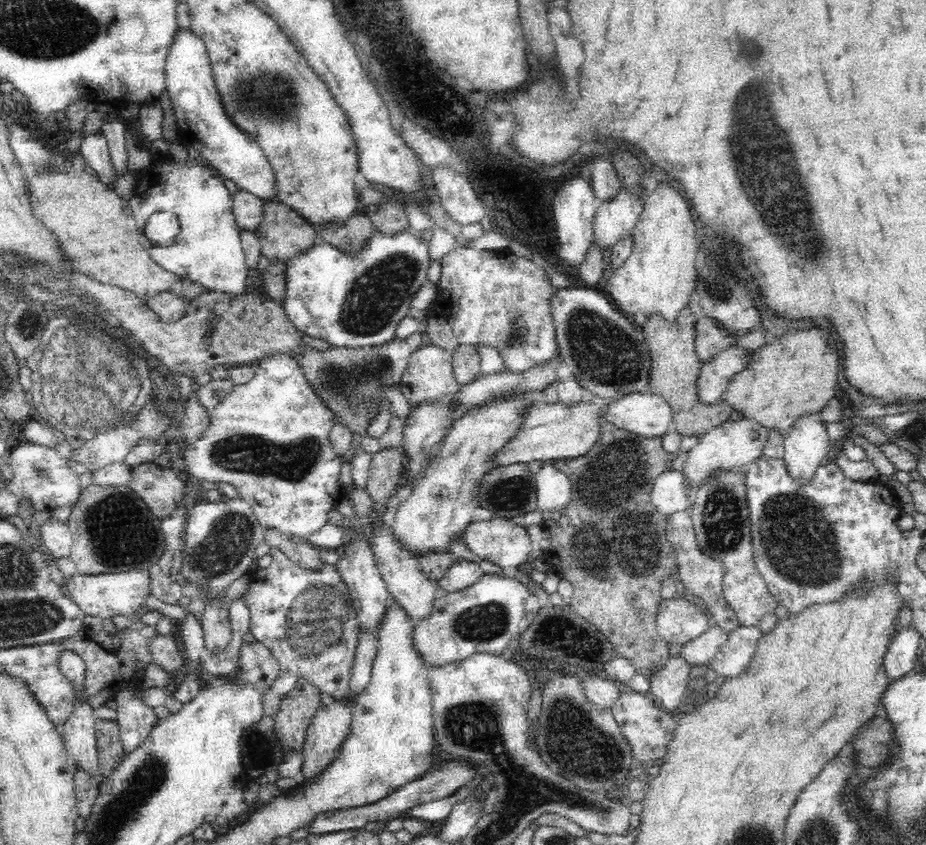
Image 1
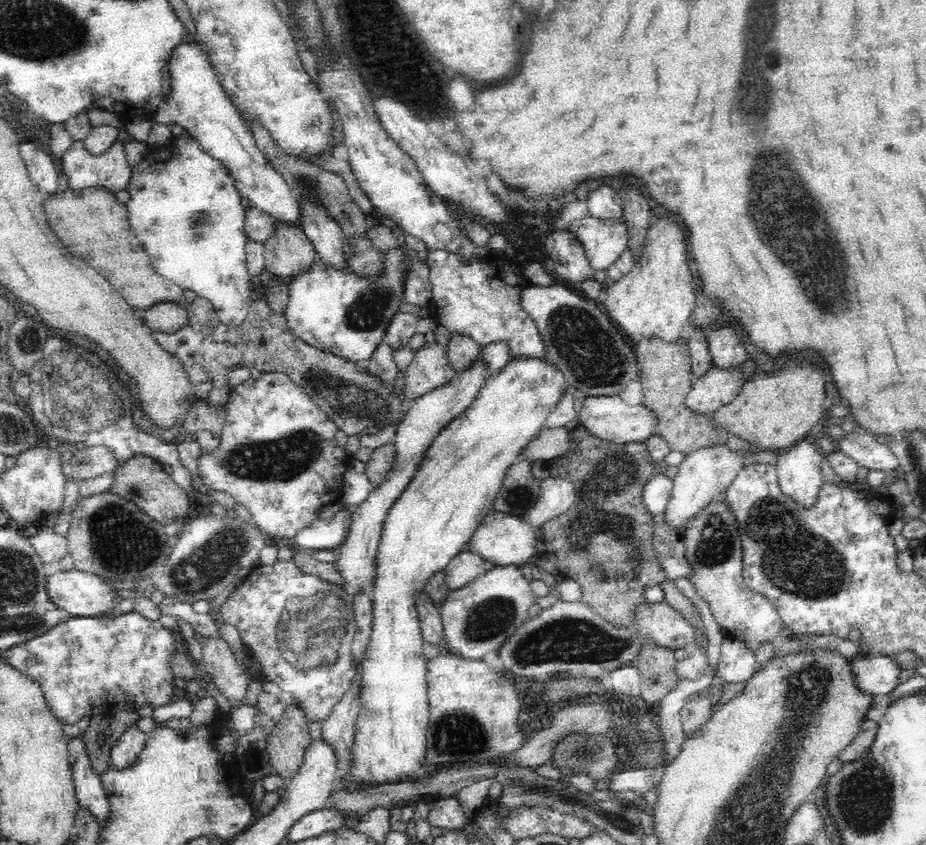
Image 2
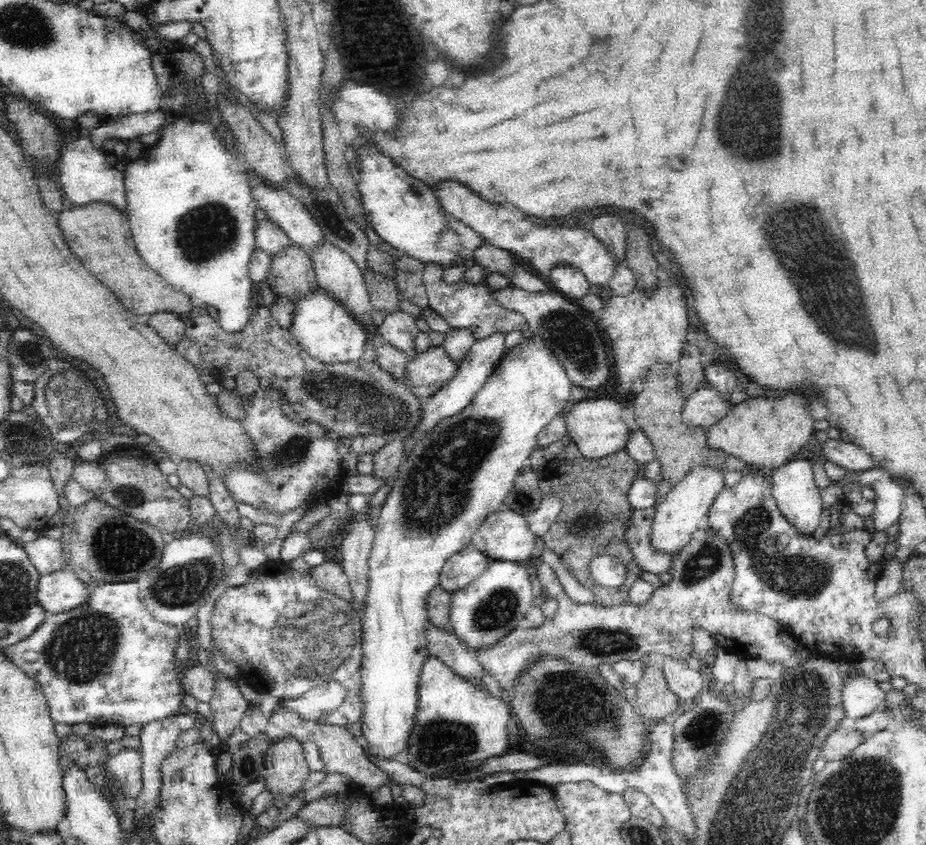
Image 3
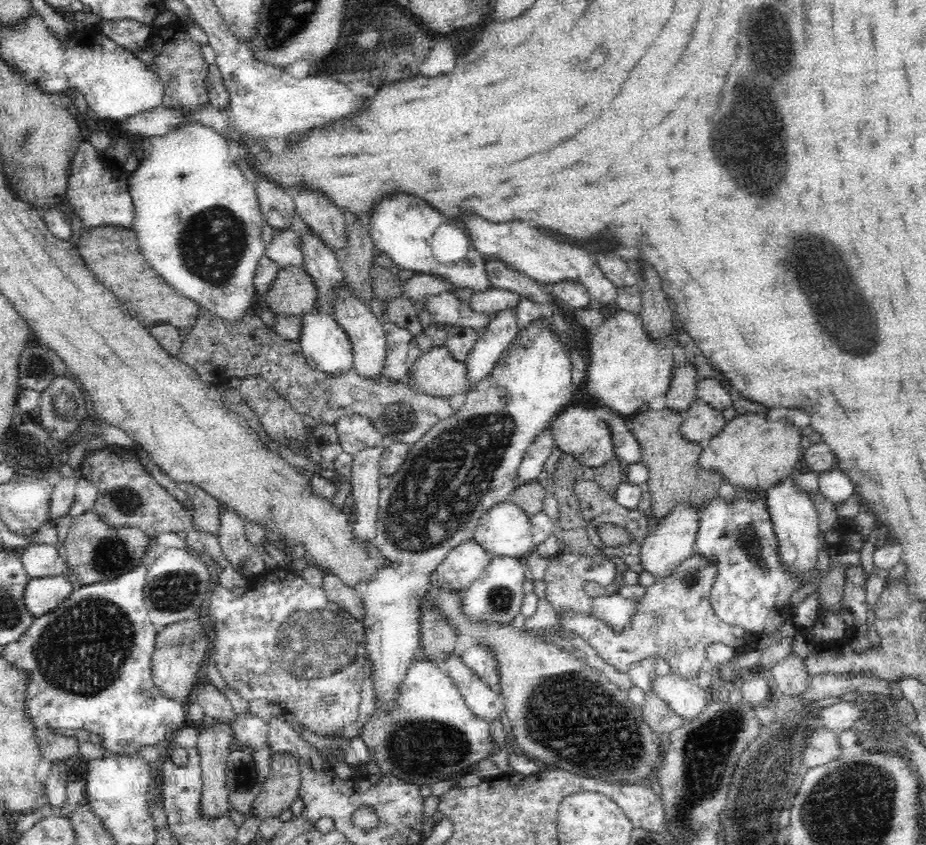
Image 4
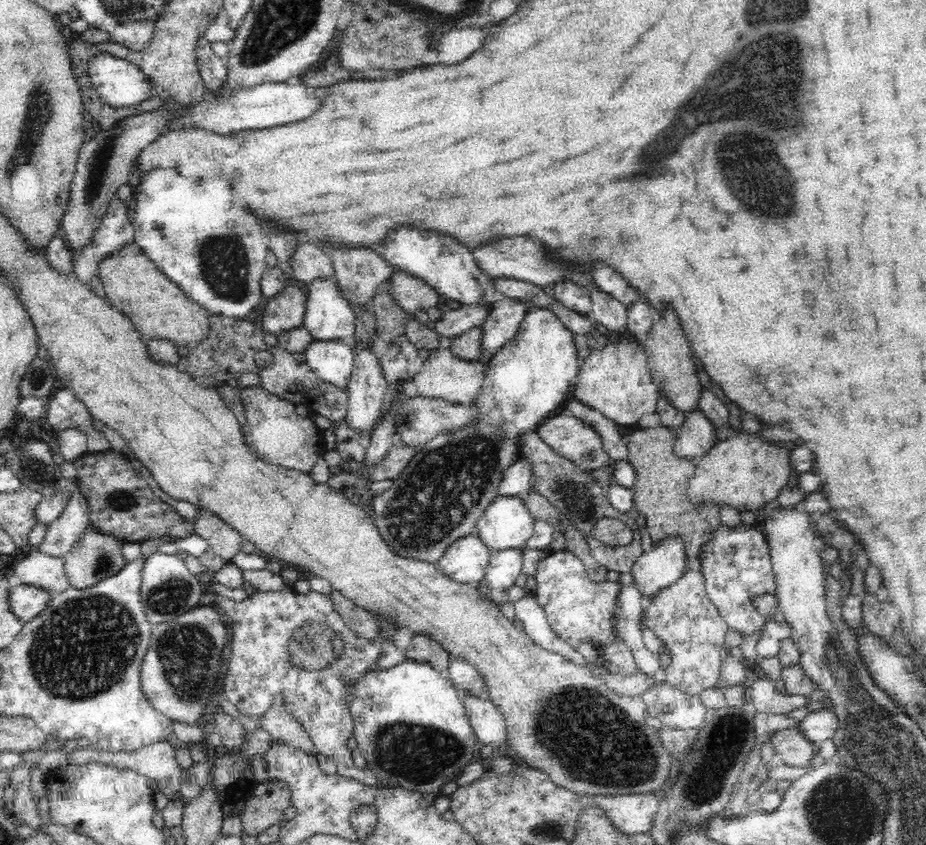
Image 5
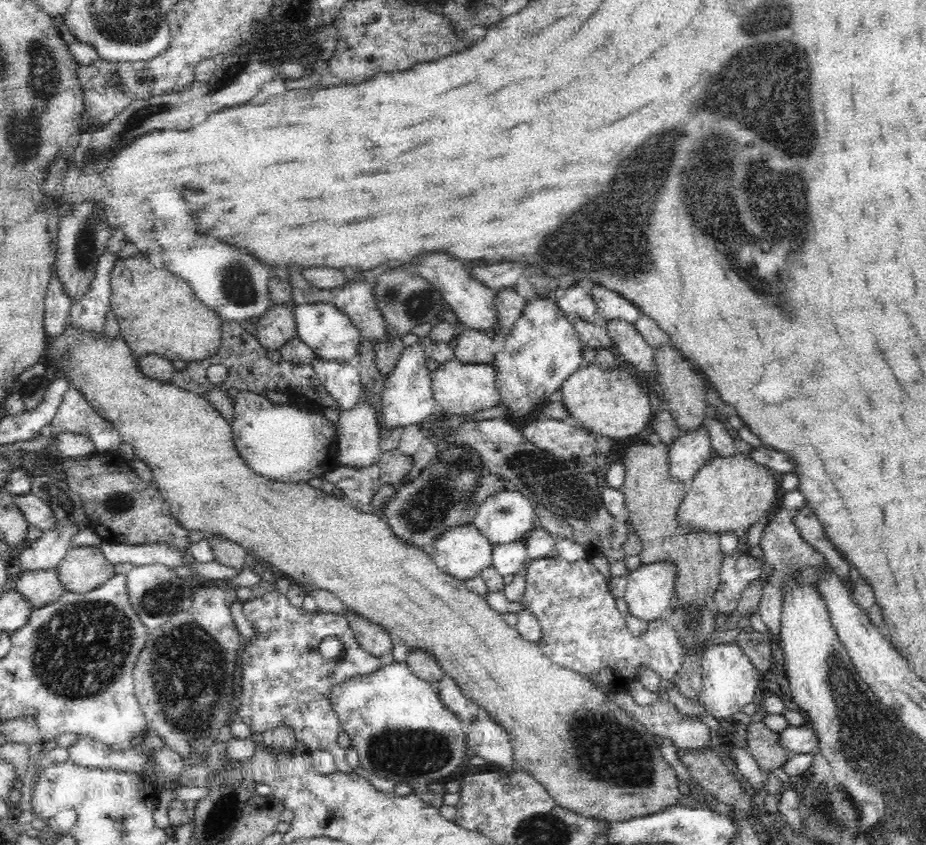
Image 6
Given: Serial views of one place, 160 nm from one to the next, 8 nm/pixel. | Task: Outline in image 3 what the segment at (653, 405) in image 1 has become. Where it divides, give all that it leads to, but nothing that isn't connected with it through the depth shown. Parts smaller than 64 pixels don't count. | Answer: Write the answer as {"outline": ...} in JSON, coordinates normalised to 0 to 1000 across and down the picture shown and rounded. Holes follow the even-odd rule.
{"outline":[[[639,471],[621,477],[611,491],[611,514],[624,524],[629,538],[639,543],[674,533],[681,520],[683,508],[672,495],[677,476],[668,471]]]}

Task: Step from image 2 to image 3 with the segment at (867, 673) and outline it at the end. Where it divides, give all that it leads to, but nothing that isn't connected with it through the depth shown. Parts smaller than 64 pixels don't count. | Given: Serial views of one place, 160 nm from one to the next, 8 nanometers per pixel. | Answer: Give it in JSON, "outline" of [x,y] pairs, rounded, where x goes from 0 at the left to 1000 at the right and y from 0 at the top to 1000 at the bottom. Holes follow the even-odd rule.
{"outline":[[[920,795],[913,807],[909,828],[914,849],[931,850],[957,833],[957,819],[950,814],[950,804]]]}

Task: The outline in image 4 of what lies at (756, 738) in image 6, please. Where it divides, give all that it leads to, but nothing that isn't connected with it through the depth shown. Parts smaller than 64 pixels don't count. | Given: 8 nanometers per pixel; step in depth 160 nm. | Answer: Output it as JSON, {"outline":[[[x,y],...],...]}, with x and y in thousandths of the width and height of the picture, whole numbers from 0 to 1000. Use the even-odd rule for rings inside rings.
{"outline":[[[884,860],[867,890],[867,905],[873,910],[881,907],[895,905],[903,901],[909,892],[909,883],[905,876],[906,867],[894,862]]]}

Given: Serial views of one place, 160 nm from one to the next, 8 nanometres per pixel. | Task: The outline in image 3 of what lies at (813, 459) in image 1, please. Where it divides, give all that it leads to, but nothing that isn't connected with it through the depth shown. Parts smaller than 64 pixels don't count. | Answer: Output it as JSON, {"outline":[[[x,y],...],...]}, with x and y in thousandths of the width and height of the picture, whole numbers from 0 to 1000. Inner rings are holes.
{"outline":[[[860,537],[855,543],[846,547],[834,556],[834,585],[844,608],[865,630],[877,632],[883,624],[886,609],[890,606],[888,585],[879,563],[879,546]]]}

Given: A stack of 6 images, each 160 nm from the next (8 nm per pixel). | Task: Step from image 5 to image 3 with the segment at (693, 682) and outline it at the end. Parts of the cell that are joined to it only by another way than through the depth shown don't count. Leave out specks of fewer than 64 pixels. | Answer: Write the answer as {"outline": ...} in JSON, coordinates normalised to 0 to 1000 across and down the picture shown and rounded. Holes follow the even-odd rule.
{"outline":[[[759,619],[747,632],[746,638],[733,651],[728,667],[726,667],[724,689],[708,696],[704,708],[695,715],[672,714],[657,720],[641,714],[618,712],[610,704],[597,672],[583,659],[579,659],[576,667],[580,673],[580,684],[585,691],[587,701],[592,705],[597,705],[603,715],[598,731],[590,731],[585,736],[585,741],[581,741],[581,743],[565,738],[557,742],[531,764],[515,772],[518,786],[535,804],[535,807],[540,808],[545,819],[556,814],[562,800],[566,800],[570,795],[570,791],[587,776],[606,779],[620,788],[636,789],[638,793],[645,793],[645,788],[650,788],[650,786],[663,786],[668,781],[693,781],[697,775],[717,778],[722,782],[740,786],[741,780],[748,774],[749,769],[747,743],[754,742],[760,743],[776,762],[797,776],[823,779],[829,783],[843,786],[846,791],[863,787],[864,779],[859,768],[849,764],[840,753],[840,748],[846,744],[843,738],[825,725],[799,720],[790,711],[789,703],[794,682],[793,657],[790,657],[793,652],[790,652],[788,640],[782,638],[775,627],[769,622],[766,624]]]}

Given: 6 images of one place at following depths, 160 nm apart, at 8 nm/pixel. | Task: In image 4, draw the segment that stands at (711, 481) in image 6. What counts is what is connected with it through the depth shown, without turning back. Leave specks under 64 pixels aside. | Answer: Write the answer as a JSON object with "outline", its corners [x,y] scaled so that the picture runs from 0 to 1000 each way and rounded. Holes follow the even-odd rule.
{"outline":[[[819,488],[797,490],[784,502],[760,527],[755,542],[756,553],[778,557],[782,568],[786,567],[793,576],[806,581],[827,582],[838,569],[860,559],[860,549],[868,531],[864,528],[866,507],[857,504],[857,499],[840,495],[832,497]]]}

